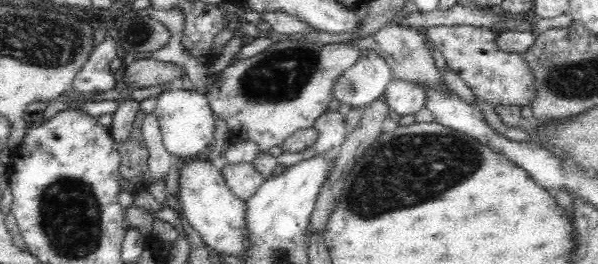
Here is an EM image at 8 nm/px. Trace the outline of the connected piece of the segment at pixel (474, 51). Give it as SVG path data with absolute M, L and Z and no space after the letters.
M467 25L432 26L427 28L428 38L442 52L446 66L464 80L475 97L496 107L527 106L536 96L533 88L533 75L523 61L523 57L514 52L505 52L497 45L498 33L492 33L487 27Z

